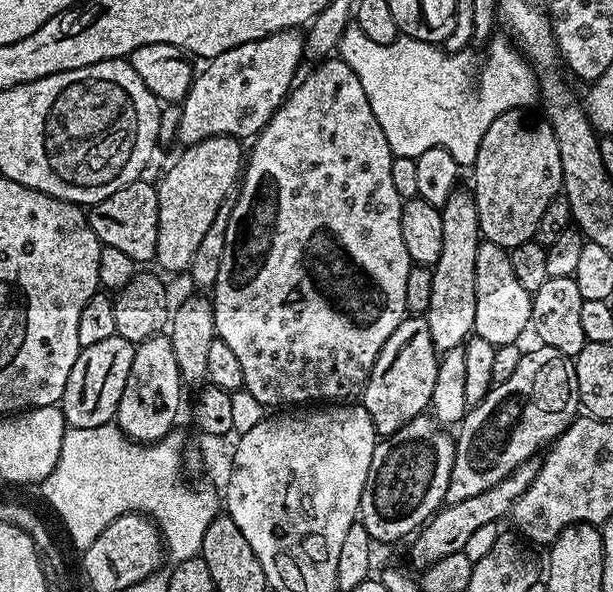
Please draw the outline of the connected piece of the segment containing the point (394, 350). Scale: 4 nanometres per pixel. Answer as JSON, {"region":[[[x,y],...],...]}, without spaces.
{"region":[[[410,315],[403,319],[400,325],[396,325],[392,337],[384,341],[384,349],[380,349],[370,376],[366,379],[366,385],[360,392],[360,405],[368,413],[368,417],[372,417],[372,425],[379,436],[396,433],[396,429],[408,425],[408,421],[412,421],[429,408],[432,388],[436,386],[439,358],[440,352],[432,345],[432,333],[428,333],[428,321],[423,316]]]}

